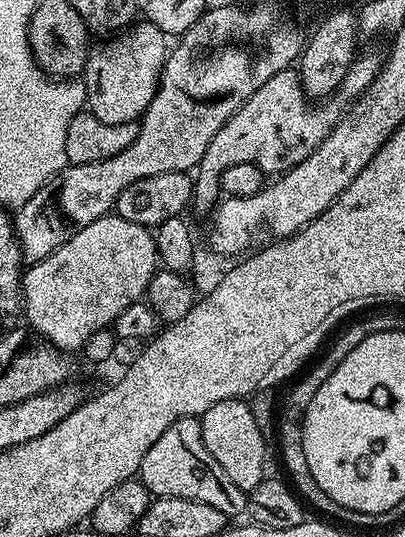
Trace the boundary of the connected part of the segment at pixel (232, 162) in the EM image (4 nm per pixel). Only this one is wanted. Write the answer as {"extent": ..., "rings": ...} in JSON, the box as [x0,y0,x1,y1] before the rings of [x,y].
{"extent":[195,67,339,214],"rings":[[[296,67],[279,70],[229,119],[211,138],[207,154],[203,154],[195,169],[195,208],[205,214],[212,213],[222,199],[221,179],[227,166],[239,166],[239,162],[262,162],[266,173],[284,174],[293,165],[303,162],[331,134],[339,119],[339,111],[333,102],[318,106],[301,89],[301,77]]]}

